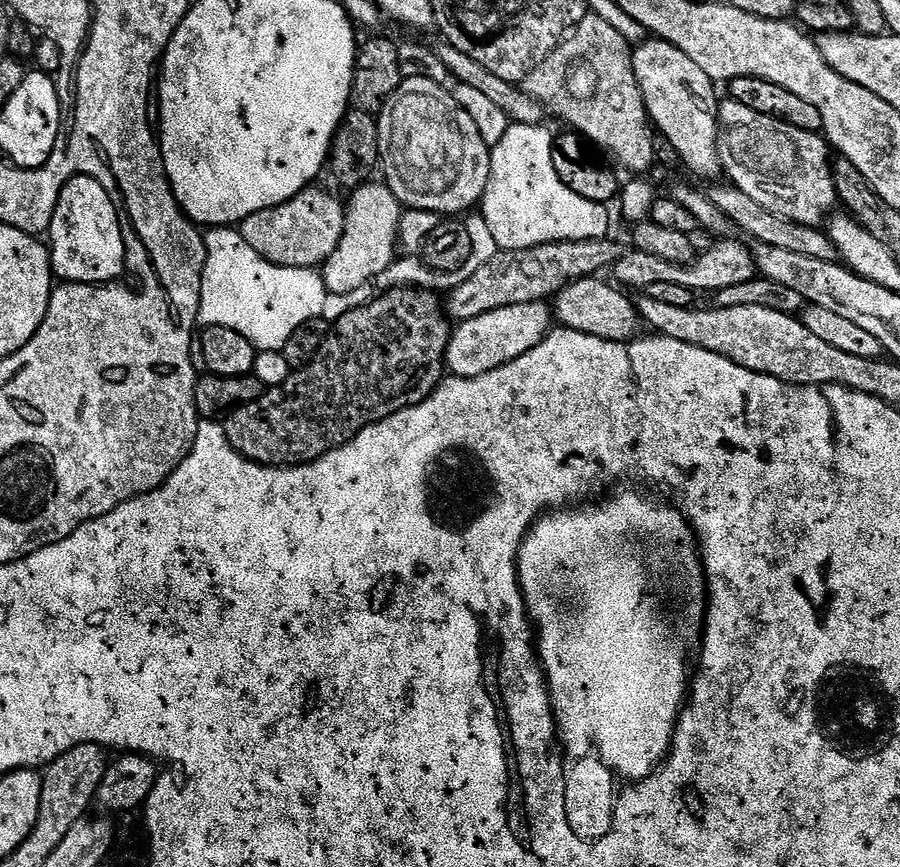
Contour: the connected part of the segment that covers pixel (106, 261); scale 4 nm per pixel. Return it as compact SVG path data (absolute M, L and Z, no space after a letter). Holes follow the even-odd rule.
M76 175L59 192L58 206L49 217L49 256L52 273L62 282L73 284L113 283L124 273L120 260L123 221L120 208L113 195L102 186L99 177ZM120 275L120 276L119 276Z

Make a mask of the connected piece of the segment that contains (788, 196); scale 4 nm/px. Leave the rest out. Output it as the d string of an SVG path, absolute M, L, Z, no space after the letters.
M731 98L725 99L718 108L716 117L716 149L720 155L720 166L723 175L742 194L750 194L758 206L766 206L770 214L778 214L790 222L805 224L811 228L823 225L829 219L831 210L838 204L836 183L832 177L833 161L828 161L830 145L823 135L798 130L778 118L766 114L757 114L755 110L746 110L742 102Z

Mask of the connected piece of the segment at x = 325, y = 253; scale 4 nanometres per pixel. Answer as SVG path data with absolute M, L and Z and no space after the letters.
M309 186L294 198L282 202L273 208L258 210L258 214L250 214L238 226L242 238L250 242L253 250L258 250L266 262L274 262L283 268L319 269L334 253L342 238L345 205L340 205L336 196L323 192L317 186Z

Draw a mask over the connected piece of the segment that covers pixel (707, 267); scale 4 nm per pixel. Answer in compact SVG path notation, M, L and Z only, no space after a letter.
M717 239L712 242L716 244L710 245L705 252L703 249L689 264L666 262L663 258L654 258L654 254L646 254L645 252L625 251L621 255L620 261L614 265L617 280L615 283L628 290L631 290L630 288L647 290L650 286L655 286L657 282L670 282L677 286L686 286L694 294L700 294L700 292L715 294L730 286L750 282L757 275L756 261L753 260L747 243L745 245L739 244L738 241L732 239Z

